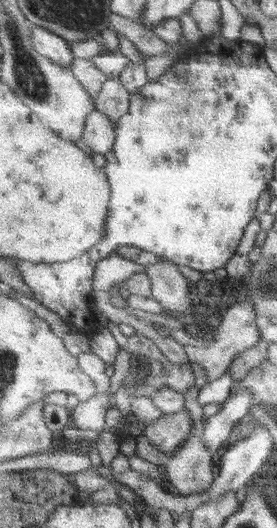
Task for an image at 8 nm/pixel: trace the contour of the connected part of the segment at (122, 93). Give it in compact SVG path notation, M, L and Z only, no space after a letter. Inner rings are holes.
M118 78L110 79L104 84L104 89L96 100L97 109L117 124L130 112L131 97L132 94L128 92L128 88Z

